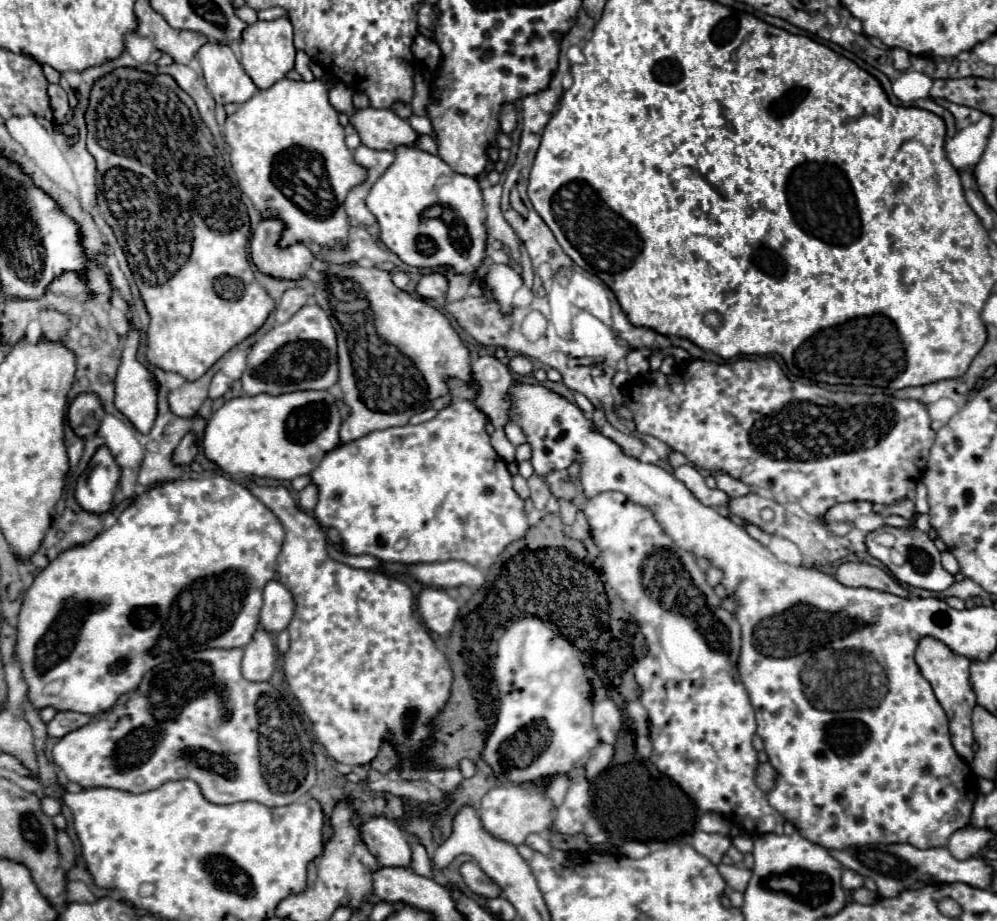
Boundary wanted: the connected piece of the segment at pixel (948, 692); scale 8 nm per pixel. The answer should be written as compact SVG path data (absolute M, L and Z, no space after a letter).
M925 636L925 638L919 640L915 660L917 660L925 680L933 686L937 700L945 708L945 714L947 714L949 726L951 726L951 742L953 742L957 754L963 756L965 762L971 762L973 760L973 750L971 750L971 744L973 744L971 712L973 712L977 700L975 700L973 686L969 684L969 658L957 656L945 644L941 644L939 640L935 640L931 636Z

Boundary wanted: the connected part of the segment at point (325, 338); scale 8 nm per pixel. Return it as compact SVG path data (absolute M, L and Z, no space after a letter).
M317 304L303 306L289 322L269 330L255 344L241 376L243 390L255 394L285 394L293 390L329 390L339 376L337 338L323 308Z

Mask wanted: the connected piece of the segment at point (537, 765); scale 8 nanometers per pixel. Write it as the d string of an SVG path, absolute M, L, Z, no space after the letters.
M535 616L515 620L499 640L493 678L499 686L501 708L497 724L487 738L483 758L493 768L497 784L545 784L545 780L539 778L549 780L563 776L575 766L583 766L587 762L589 752L599 744L597 728L593 728L591 720L591 684L585 676L585 668L577 656L575 646L565 636L557 634L547 620Z

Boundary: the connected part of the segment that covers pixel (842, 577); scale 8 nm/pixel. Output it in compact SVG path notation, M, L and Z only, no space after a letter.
M845 562L837 568L835 578L845 584L845 586L853 586L853 588L873 588L873 590L881 590L881 592L889 592L901 598L909 596L909 590L905 586L901 586L895 578L891 578L883 568L879 566L871 566L865 562Z

